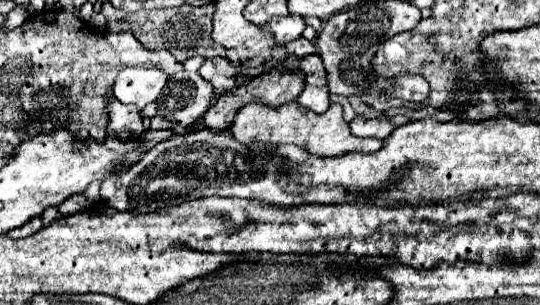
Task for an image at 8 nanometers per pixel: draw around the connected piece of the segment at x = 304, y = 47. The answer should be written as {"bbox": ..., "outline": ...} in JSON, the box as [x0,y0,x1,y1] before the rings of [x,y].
{"bbox":[286,37,316,59],"outline":[[[300,37],[300,39],[294,39],[294,41],[286,43],[286,51],[288,51],[292,57],[304,59],[304,57],[312,55],[312,53],[316,51],[316,47],[314,47],[314,43],[312,43],[312,41],[308,41],[308,39]]]}

